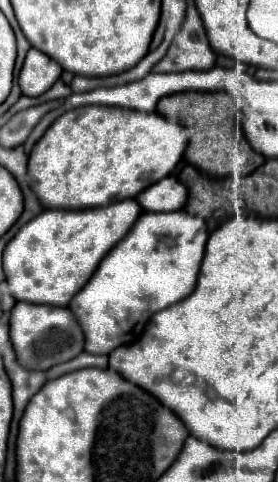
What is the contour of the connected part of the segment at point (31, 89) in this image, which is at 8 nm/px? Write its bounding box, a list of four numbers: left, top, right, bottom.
[19,48,61,96]

